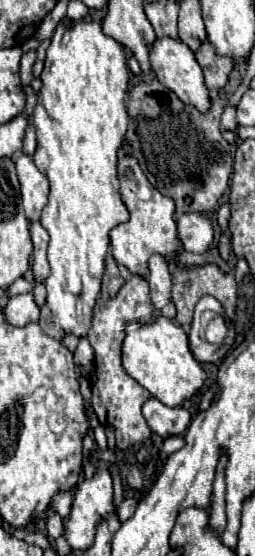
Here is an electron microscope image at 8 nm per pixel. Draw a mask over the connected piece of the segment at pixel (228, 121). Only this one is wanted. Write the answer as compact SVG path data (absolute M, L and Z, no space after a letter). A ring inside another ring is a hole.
M227 103L227 105L225 105L223 117L221 117L221 129L237 131L237 119L235 119L235 107L231 107L231 103Z

